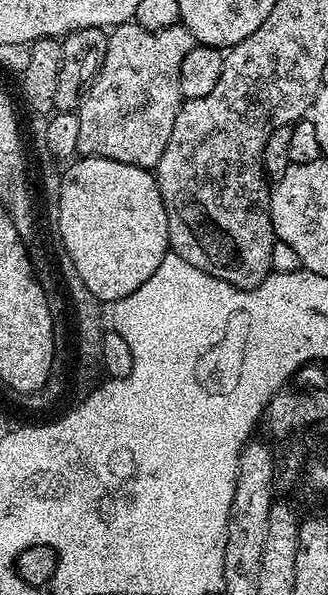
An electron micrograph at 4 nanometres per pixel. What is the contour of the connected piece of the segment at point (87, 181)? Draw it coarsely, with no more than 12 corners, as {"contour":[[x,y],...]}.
{"contour":[[74,158],[62,243],[102,304],[170,254],[157,176]]}

